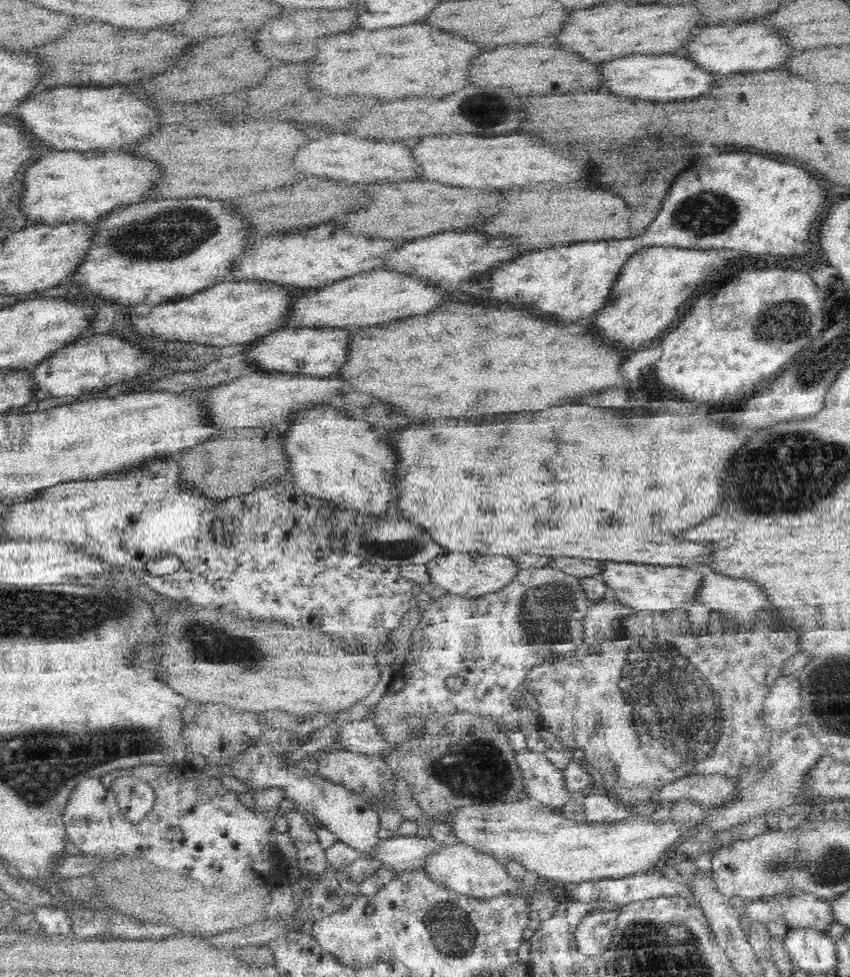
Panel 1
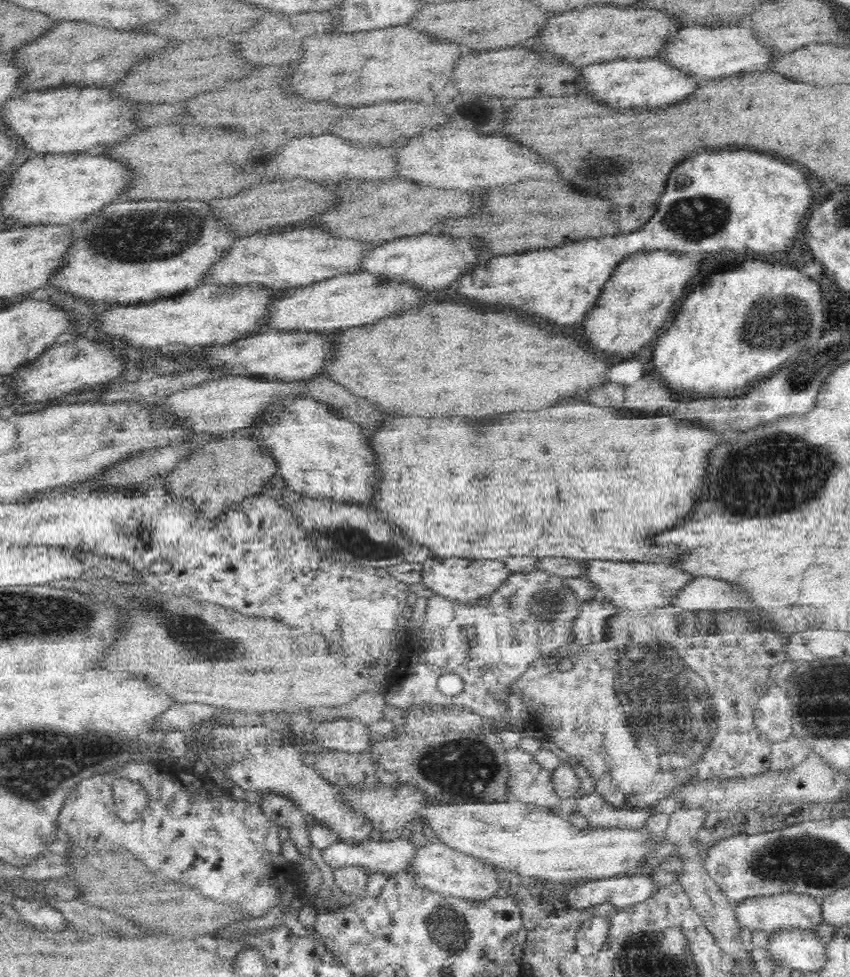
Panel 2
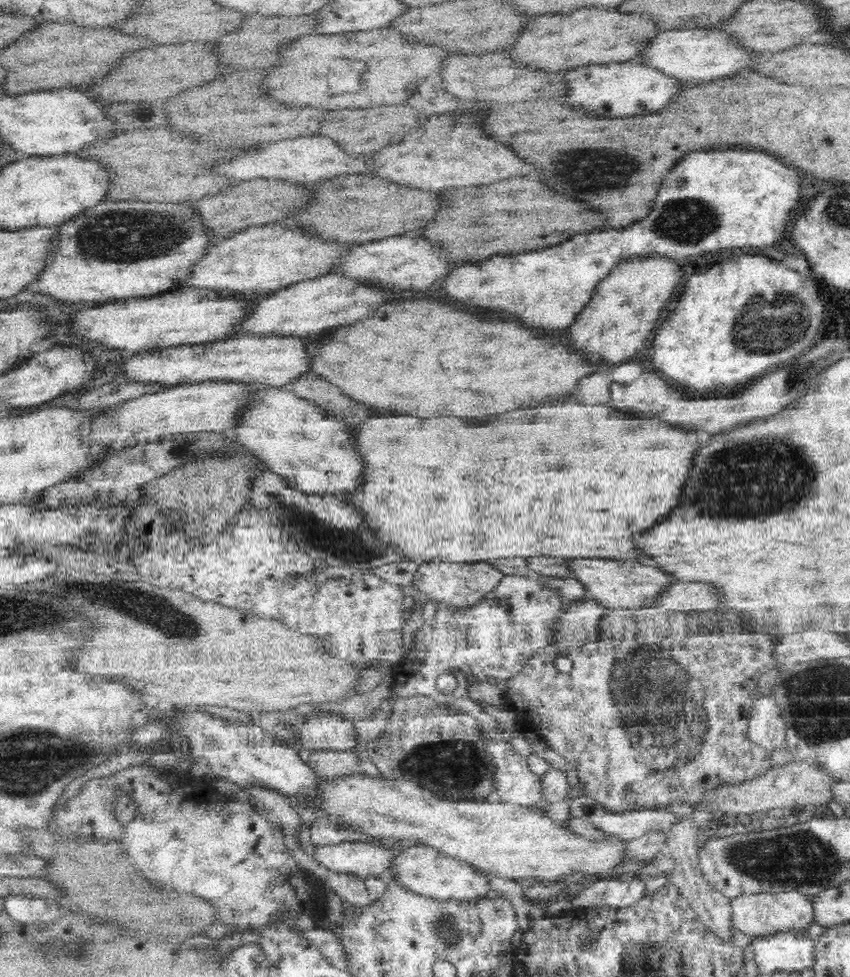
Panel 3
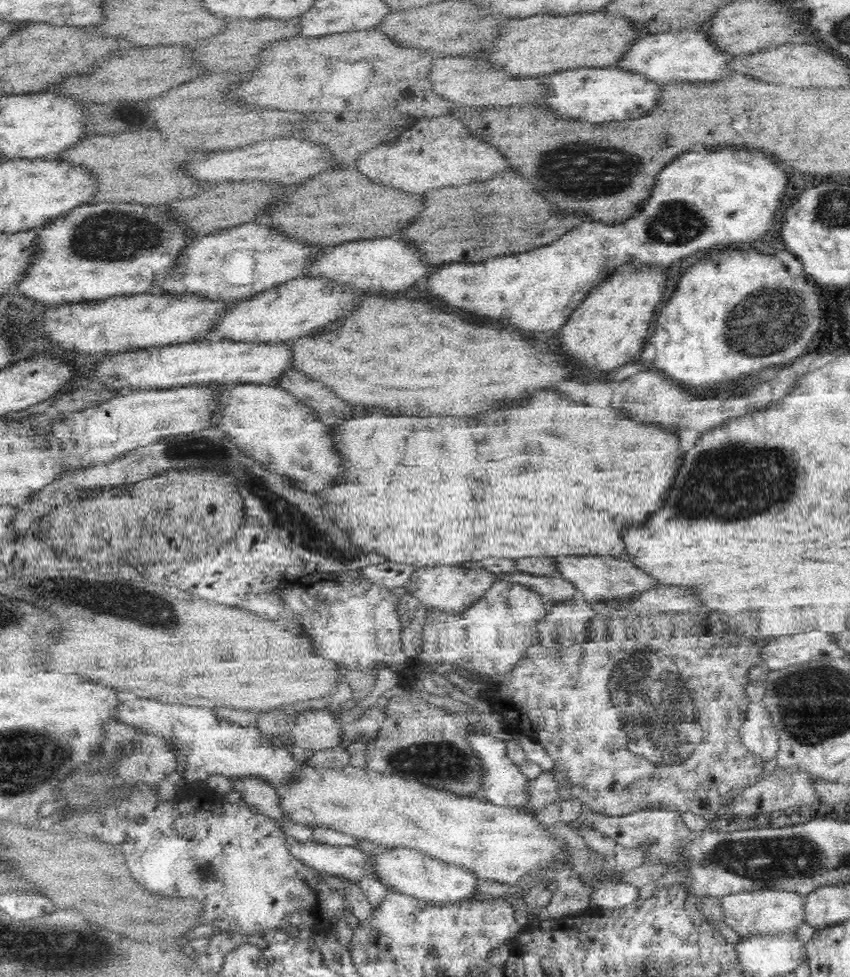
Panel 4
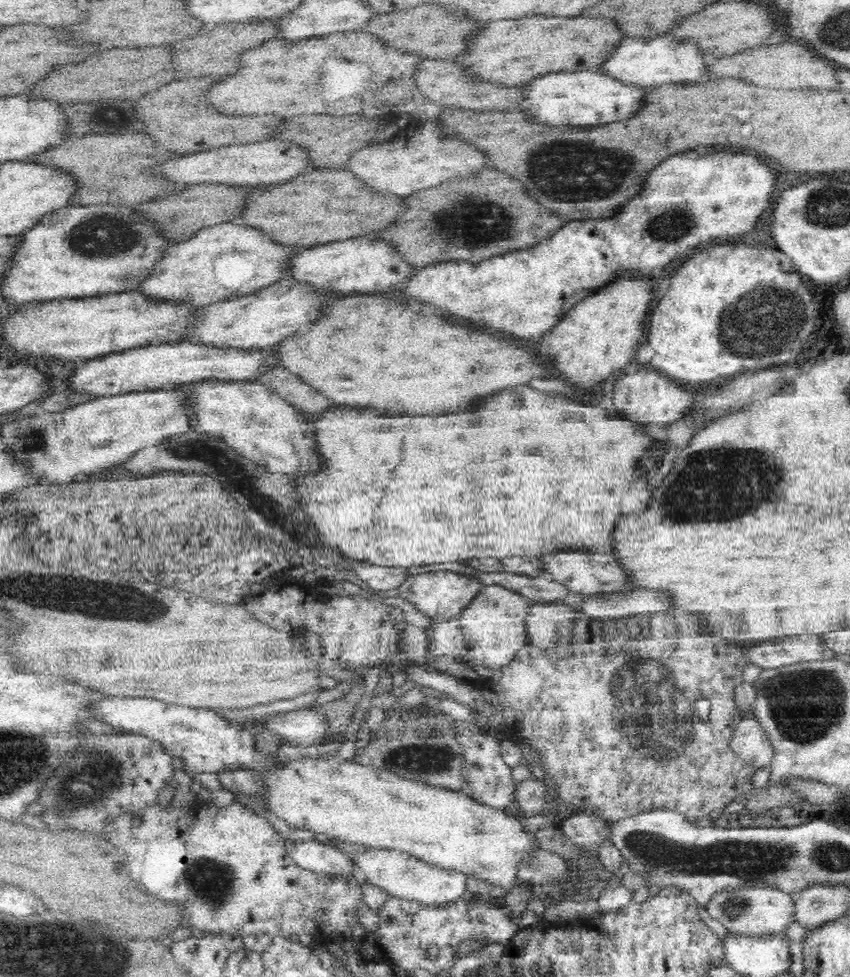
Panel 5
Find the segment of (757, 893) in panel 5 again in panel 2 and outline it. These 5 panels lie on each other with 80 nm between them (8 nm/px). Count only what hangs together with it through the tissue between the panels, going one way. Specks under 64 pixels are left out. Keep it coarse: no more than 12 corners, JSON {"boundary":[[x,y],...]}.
{"boundary":[[801,893],[736,904],[742,928],[774,934],[825,922],[820,899]]}

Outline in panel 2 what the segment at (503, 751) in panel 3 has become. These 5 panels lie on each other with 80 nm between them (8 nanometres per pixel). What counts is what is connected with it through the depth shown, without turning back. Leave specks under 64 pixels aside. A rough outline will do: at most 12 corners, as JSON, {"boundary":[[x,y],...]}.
{"boundary":[[506,748],[510,796],[542,808],[562,804],[554,770]]}

